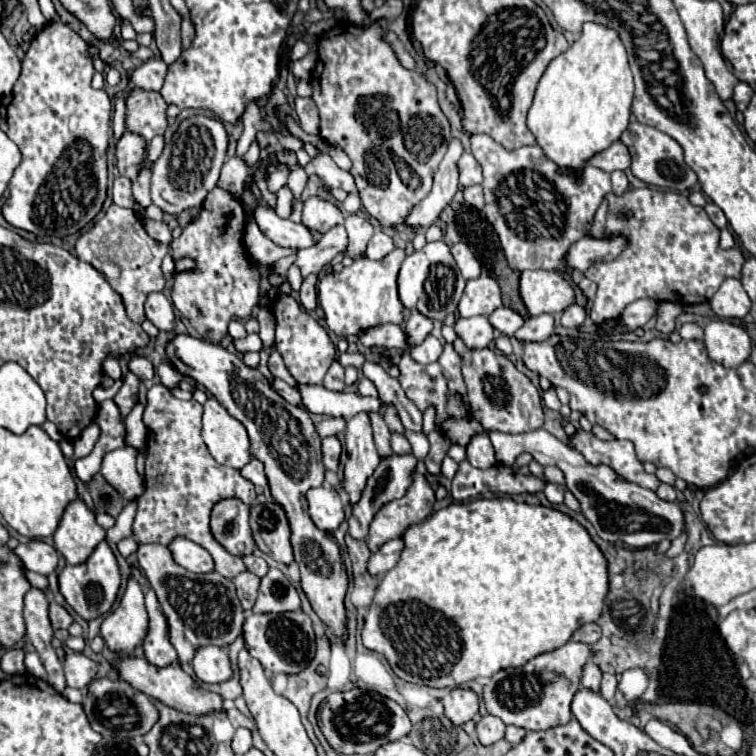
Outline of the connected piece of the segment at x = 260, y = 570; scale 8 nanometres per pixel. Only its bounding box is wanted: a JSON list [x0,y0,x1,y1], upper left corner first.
[244,554,268,578]

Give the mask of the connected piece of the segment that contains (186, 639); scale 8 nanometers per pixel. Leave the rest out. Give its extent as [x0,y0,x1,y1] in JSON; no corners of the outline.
[138,544,244,662]

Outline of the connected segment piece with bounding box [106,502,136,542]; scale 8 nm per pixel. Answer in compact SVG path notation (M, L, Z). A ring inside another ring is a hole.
M128 502L120 516L116 518L116 524L106 532L108 542L120 542L122 538L128 538L132 534L132 520L136 514L136 502Z

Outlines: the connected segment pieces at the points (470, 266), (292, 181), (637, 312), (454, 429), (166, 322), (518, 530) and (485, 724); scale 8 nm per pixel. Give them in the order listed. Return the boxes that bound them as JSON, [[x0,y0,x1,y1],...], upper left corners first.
[[450,242,482,280],[288,164,308,198],[620,300,658,330],[438,416,684,548],[144,292,174,332],[362,498,608,688],[476,714,506,746]]

